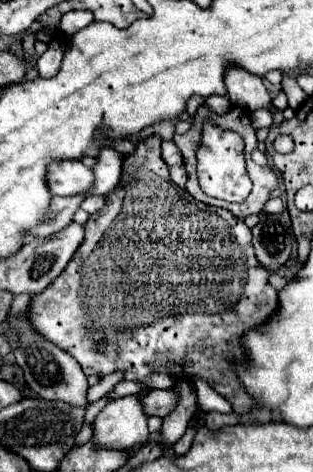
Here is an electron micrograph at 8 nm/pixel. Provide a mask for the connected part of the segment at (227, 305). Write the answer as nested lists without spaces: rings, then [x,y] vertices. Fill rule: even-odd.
[[[149,137],[149,139],[145,139],[137,145],[137,151],[133,155],[125,157],[123,179],[121,179],[119,187],[113,189],[111,195],[107,195],[105,207],[99,209],[97,213],[93,213],[89,217],[89,221],[85,223],[85,241],[81,243],[79,251],[69,261],[67,269],[43,293],[33,297],[33,301],[29,305],[29,311],[27,311],[27,319],[29,319],[31,327],[41,337],[45,337],[47,341],[57,345],[59,349],[65,349],[69,355],[73,355],[77,359],[77,363],[81,365],[85,375],[95,375],[95,377],[101,379],[105,375],[121,371],[125,381],[137,381],[137,383],[143,383],[151,373],[165,373],[165,375],[171,375],[175,379],[181,379],[181,377],[195,379],[195,377],[199,377],[199,379],[205,379],[209,383],[209,387],[213,387],[219,395],[231,395],[235,411],[239,415],[243,415],[249,409],[253,409],[253,401],[247,395],[247,391],[243,389],[241,381],[235,377],[235,373],[231,369],[231,361],[235,359],[235,355],[241,355],[241,349],[239,349],[241,347],[241,335],[247,333],[253,327],[259,327],[275,311],[277,291],[269,285],[269,281],[267,281],[269,273],[263,269],[263,265],[259,265],[259,261],[253,253],[251,229],[241,219],[231,215],[229,211],[225,211],[225,209],[221,211],[217,207],[209,207],[205,203],[199,203],[185,189],[177,187],[169,179],[169,167],[161,159],[159,145],[161,145],[159,137]],[[101,341],[107,343],[105,351],[97,349],[97,345]]]

